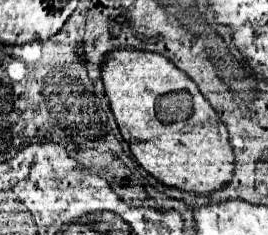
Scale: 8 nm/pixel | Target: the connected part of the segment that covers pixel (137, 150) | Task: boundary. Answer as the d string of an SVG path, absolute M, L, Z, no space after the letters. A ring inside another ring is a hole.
M136 49L112 51L102 65L102 81L104 81L104 89L110 99L110 107L116 117L122 137L130 145L130 151L136 157L138 165L144 167L152 177L156 177L160 183L164 183L168 187L176 187L176 189L190 191L196 195L210 195L210 193L218 191L220 187L226 187L232 181L234 151L228 141L226 125L222 123L218 113L212 109L212 105L204 99L204 95L198 91L196 83L184 71L174 67L174 63L170 63L166 57L162 57L158 53L148 53L148 51L136 51ZM172 91L188 91L194 99L194 113L188 121L164 125L156 119L154 103L156 103L156 97L172 93Z

